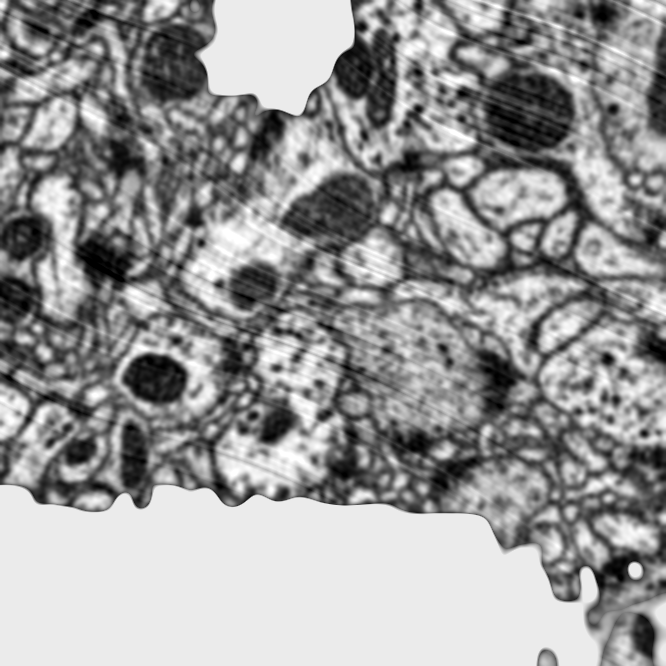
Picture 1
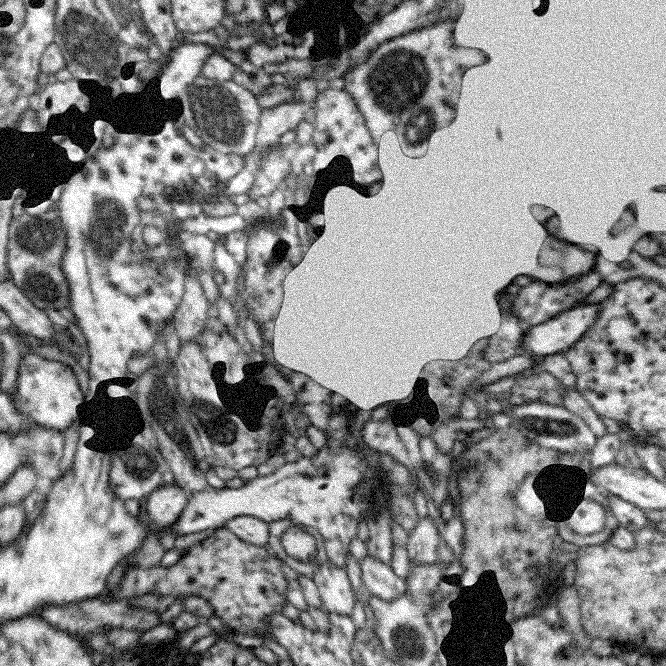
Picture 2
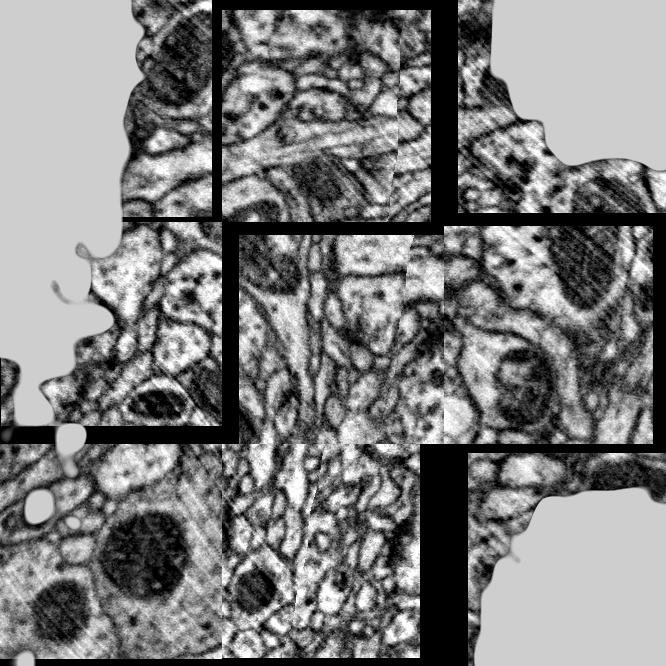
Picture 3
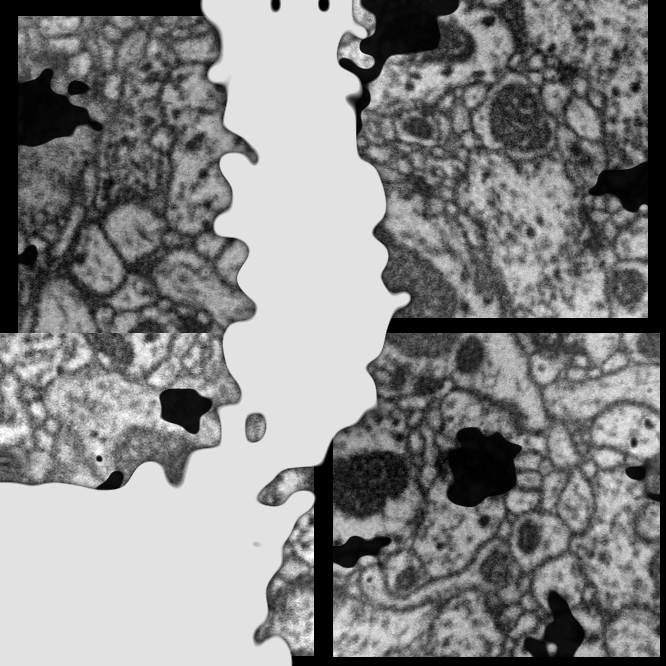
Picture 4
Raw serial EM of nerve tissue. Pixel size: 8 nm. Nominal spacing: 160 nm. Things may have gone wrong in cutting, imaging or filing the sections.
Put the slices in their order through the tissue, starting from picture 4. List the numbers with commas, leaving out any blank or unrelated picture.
4, 1, 2, 3

